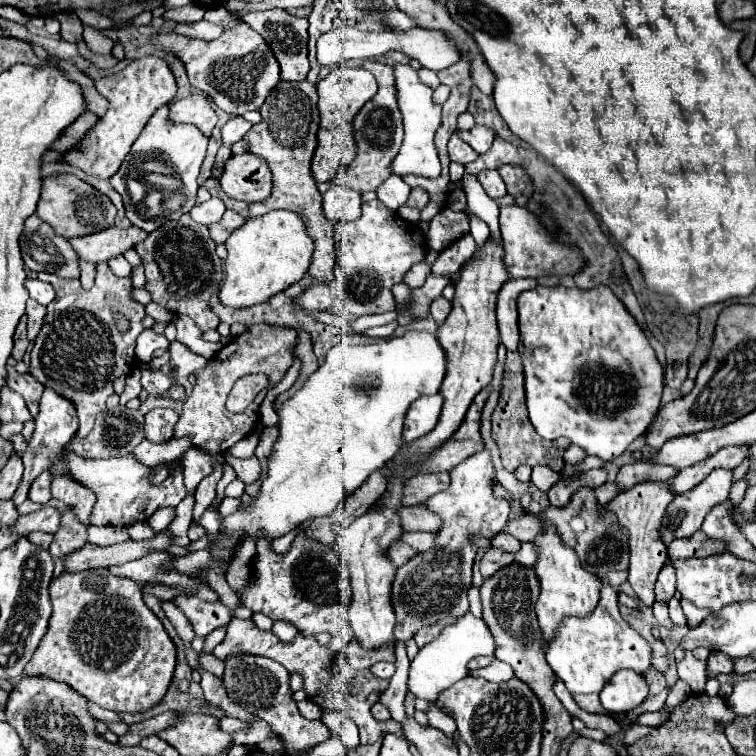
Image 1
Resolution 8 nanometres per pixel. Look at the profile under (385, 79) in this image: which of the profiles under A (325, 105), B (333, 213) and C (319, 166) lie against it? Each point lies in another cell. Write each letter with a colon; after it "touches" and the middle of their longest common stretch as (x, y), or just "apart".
A: touches (376, 93)
B: touches (355, 188)
C: touches (355, 143)

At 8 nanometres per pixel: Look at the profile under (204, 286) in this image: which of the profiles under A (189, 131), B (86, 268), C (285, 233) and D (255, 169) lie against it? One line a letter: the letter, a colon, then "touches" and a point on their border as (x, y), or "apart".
A: touches (180, 216)
B: apart
C: touches (224, 276)
D: apart

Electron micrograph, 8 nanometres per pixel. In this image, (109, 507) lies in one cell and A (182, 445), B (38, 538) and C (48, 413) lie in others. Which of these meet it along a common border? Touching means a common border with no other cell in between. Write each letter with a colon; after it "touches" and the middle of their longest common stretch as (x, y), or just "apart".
A: touches (141, 460)
B: apart
C: touches (56, 463)

